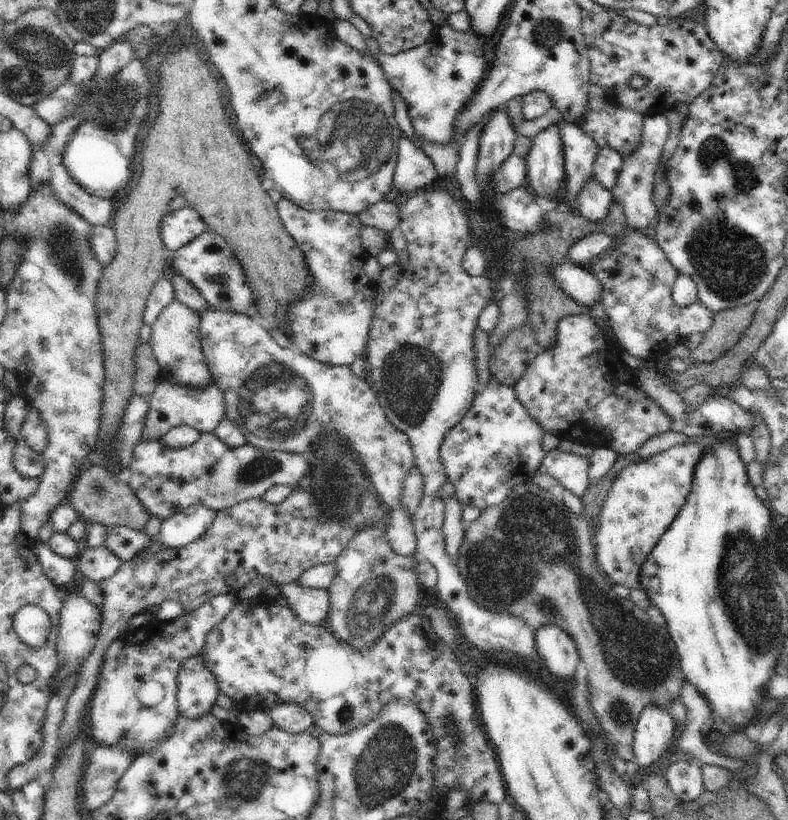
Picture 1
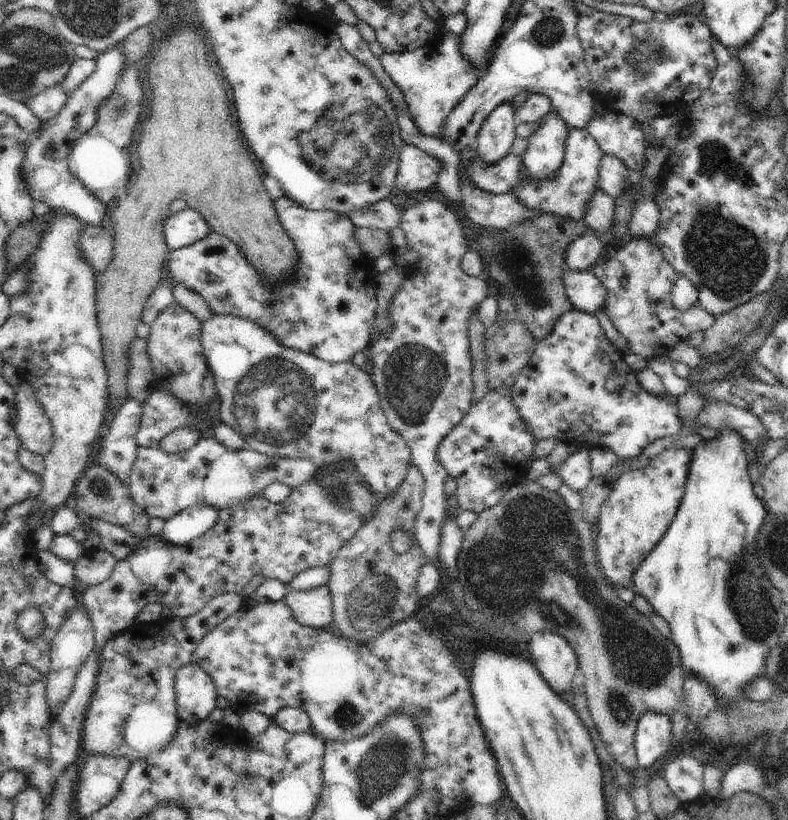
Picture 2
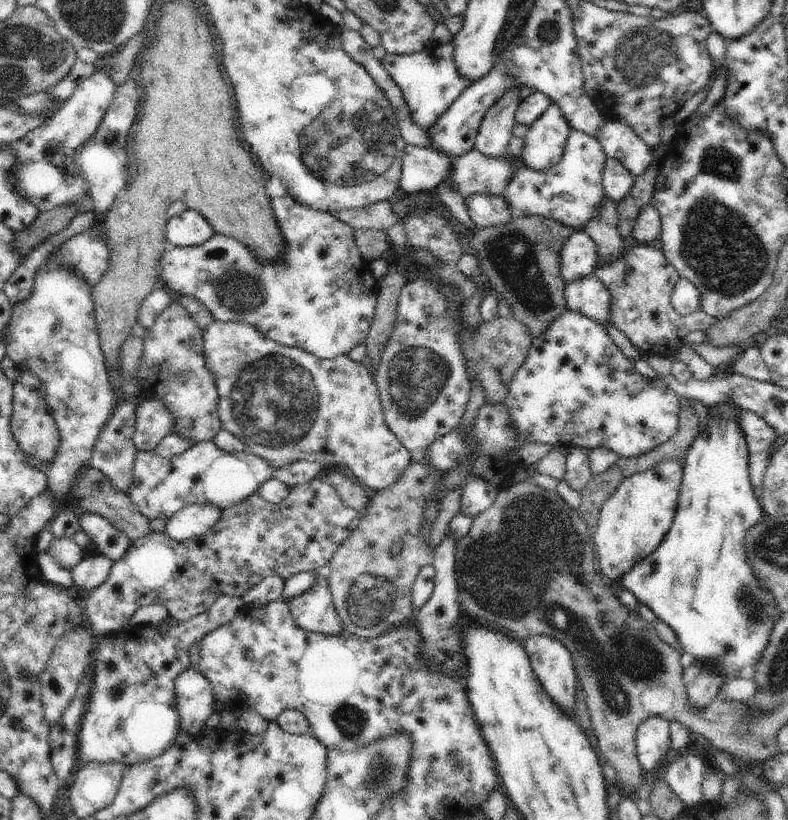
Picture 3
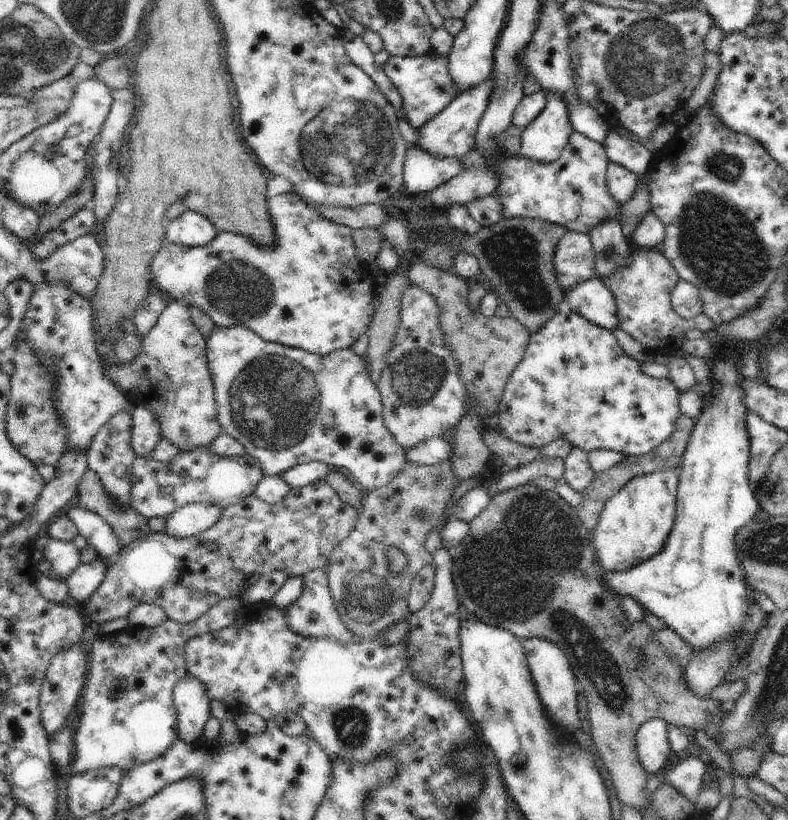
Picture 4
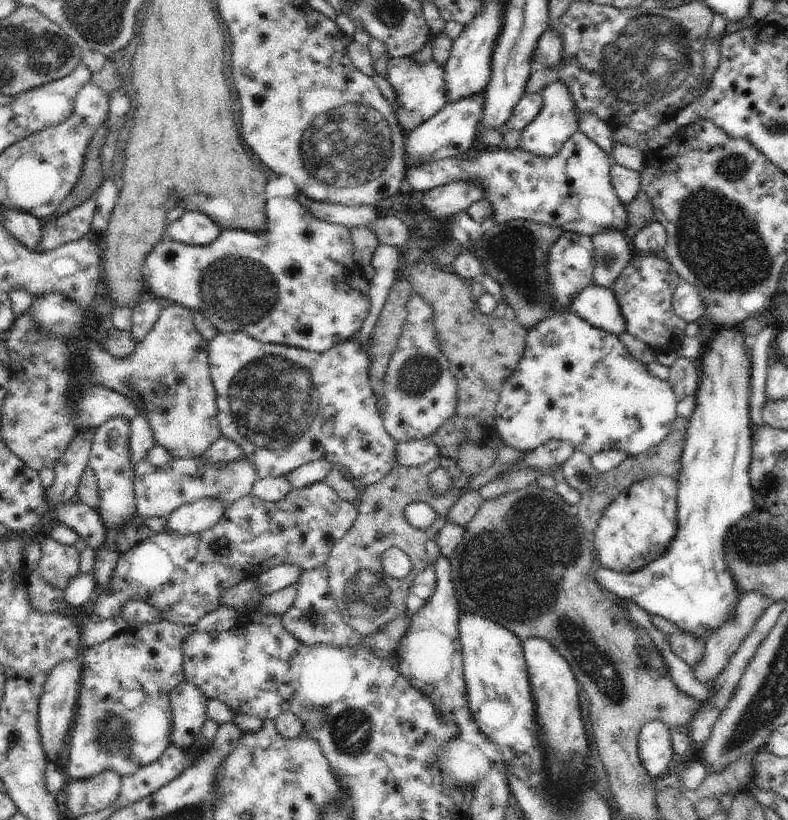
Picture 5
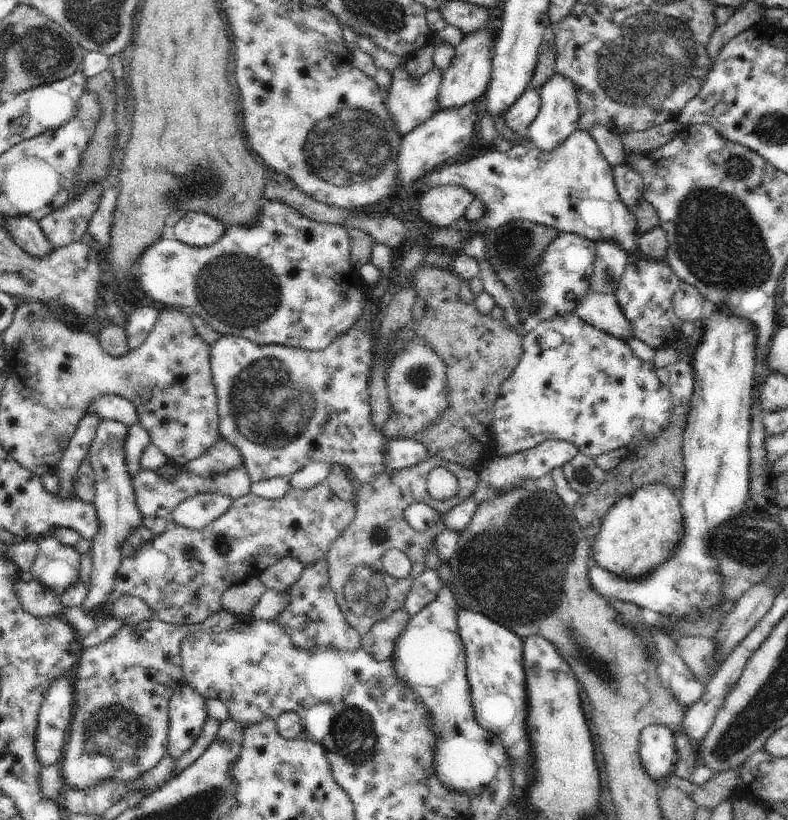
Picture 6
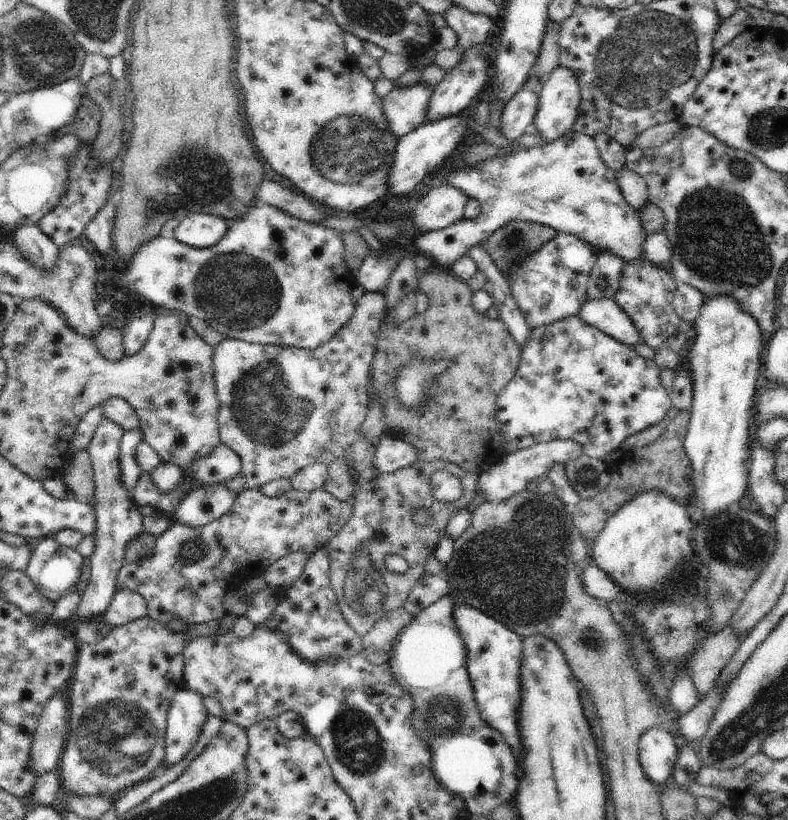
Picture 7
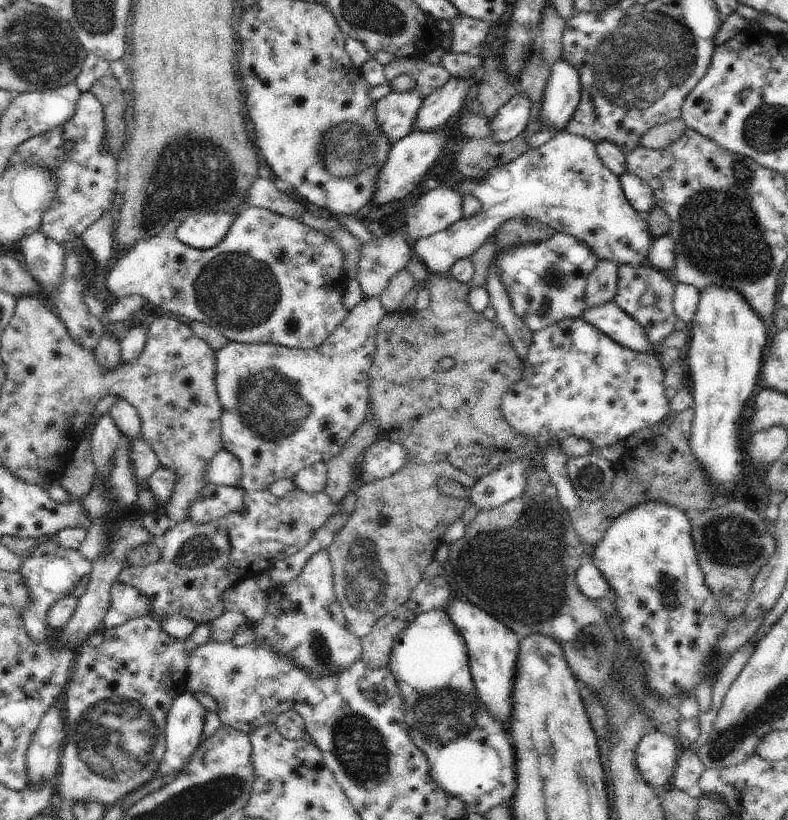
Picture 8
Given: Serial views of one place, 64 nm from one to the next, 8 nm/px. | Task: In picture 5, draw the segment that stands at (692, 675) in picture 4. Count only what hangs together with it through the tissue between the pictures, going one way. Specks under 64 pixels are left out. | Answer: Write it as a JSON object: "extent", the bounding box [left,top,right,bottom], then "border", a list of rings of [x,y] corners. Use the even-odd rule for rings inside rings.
{"extent":[693,591,769,686],"border":[[[759,591],[742,594],[738,602],[735,616],[727,621],[718,631],[706,638],[705,652],[700,662],[693,668],[693,678],[701,684],[712,686],[720,672],[726,668],[728,662],[734,657],[742,642],[751,634],[756,622],[764,615],[766,600],[769,597],[762,595]]]}

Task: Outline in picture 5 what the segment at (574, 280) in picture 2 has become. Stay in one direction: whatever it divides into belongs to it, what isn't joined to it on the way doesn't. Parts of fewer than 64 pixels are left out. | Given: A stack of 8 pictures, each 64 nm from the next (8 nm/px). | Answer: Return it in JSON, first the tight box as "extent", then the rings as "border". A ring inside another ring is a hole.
{"extent":[569,283,626,335],"border":[[[590,283],[573,298],[569,310],[592,326],[619,335],[626,332],[617,297],[611,289]]]}

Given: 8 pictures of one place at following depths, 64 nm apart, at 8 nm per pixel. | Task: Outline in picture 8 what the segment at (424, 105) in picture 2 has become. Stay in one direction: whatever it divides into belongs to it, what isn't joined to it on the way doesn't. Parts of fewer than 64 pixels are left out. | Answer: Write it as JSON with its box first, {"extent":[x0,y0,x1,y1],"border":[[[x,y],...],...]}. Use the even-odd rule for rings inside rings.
{"extent":[375,89,424,146],"border":[[[414,89],[408,94],[390,91],[375,102],[376,122],[384,136],[388,138],[390,146],[410,133],[424,99],[420,92]]]}

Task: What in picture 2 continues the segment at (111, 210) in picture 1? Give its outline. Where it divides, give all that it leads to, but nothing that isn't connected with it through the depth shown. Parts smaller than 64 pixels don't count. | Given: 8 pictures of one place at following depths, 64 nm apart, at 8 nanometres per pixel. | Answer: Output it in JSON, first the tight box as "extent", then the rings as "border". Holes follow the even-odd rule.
{"extent":[22,45,127,225],"border":[[[116,45],[111,50],[102,53],[96,62],[94,73],[74,93],[70,94],[61,114],[57,115],[56,119],[42,121],[41,130],[24,136],[23,142],[26,155],[22,171],[25,173],[30,197],[38,208],[64,210],[75,215],[86,225],[105,224],[111,207],[104,205],[82,185],[78,178],[72,175],[67,160],[69,148],[96,124],[98,110],[112,95],[121,71],[127,64],[127,59],[122,52],[122,46]]]}

